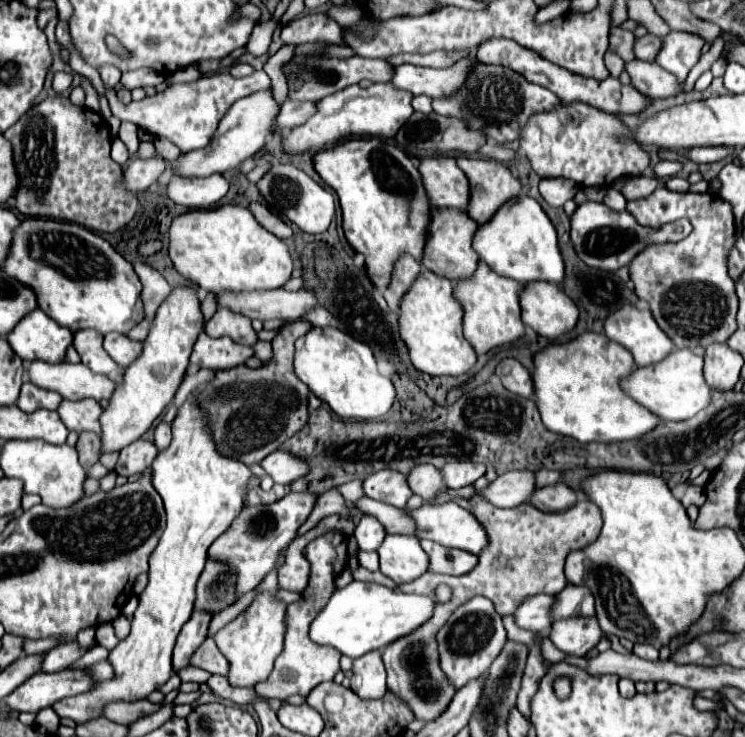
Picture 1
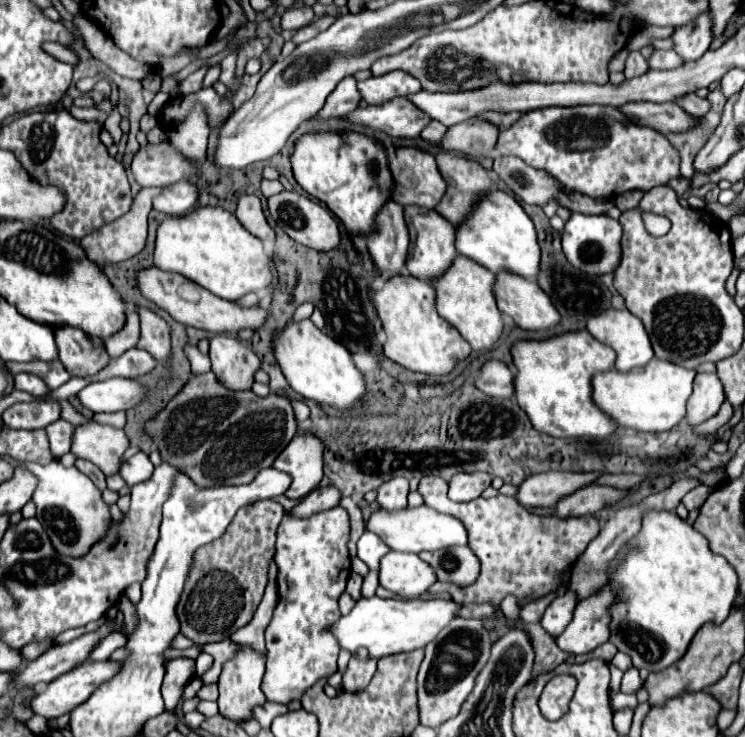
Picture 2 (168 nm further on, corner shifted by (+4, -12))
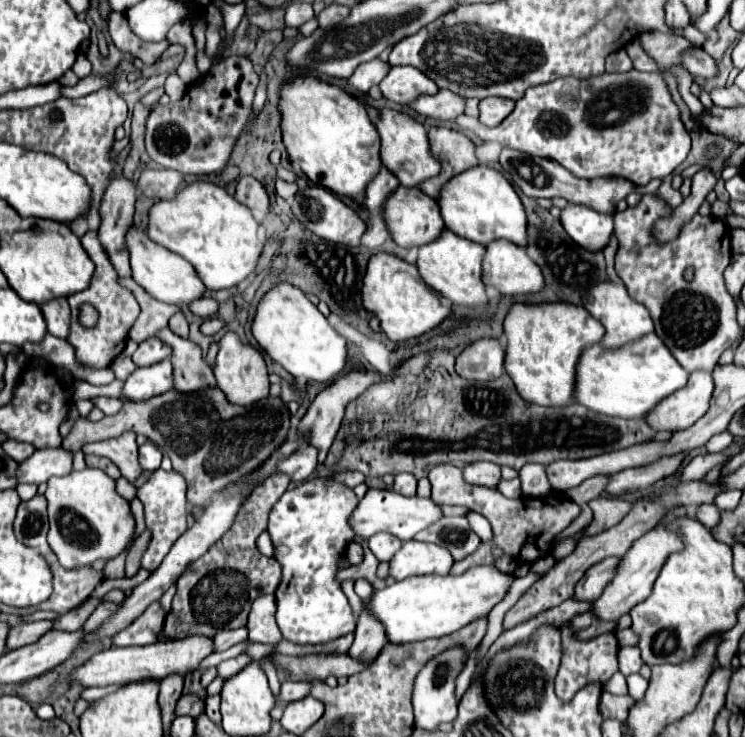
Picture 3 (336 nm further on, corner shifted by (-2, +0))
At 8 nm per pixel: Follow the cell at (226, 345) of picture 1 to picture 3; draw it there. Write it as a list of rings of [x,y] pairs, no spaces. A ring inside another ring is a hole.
[[[177,310],[177,312],[171,316],[171,320],[169,320],[167,326],[169,326],[175,334],[179,334],[181,338],[187,338],[187,334],[189,334],[189,326],[187,326],[187,320],[185,320],[185,316],[183,316],[181,310]]]

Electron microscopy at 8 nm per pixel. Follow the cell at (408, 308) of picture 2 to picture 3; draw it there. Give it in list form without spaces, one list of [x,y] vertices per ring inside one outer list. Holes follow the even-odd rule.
[[[377,252],[369,258],[361,288],[361,302],[365,310],[379,318],[381,330],[393,342],[419,338],[451,314],[451,300],[445,300],[439,292],[433,292],[433,288],[421,280],[417,266],[387,252]]]

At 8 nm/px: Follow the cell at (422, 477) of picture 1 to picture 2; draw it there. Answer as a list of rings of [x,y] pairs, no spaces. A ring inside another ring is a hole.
[[[423,476],[417,490],[427,506],[463,522],[469,532],[469,548],[481,562],[481,574],[471,586],[459,588],[435,582],[429,588],[429,592],[447,590],[459,604],[493,604],[495,610],[501,610],[501,600],[507,594],[513,594],[517,602],[529,602],[555,592],[565,584],[563,574],[583,554],[583,548],[587,548],[587,544],[601,532],[601,522],[595,516],[567,520],[537,516],[519,506],[511,496],[495,496],[489,500],[475,498],[461,504],[451,502],[447,498],[447,482],[439,476]]]

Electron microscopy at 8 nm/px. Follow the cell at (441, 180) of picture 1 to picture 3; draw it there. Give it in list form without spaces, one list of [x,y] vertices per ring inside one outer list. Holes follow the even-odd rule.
[[[381,108],[379,116],[373,122],[377,126],[379,138],[381,138],[381,162],[387,166],[403,186],[417,186],[419,182],[437,176],[441,172],[441,164],[431,156],[429,152],[429,140],[427,130],[421,122],[415,118],[401,114],[391,108]]]

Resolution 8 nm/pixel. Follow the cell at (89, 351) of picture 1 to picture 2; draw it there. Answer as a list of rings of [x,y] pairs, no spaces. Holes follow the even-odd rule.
[[[57,328],[55,340],[59,346],[59,360],[71,376],[95,376],[109,362],[105,346],[95,344],[85,332],[79,332],[79,328]]]

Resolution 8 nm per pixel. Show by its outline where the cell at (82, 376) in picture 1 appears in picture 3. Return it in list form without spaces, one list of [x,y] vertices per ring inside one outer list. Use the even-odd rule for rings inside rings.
[[[171,358],[157,362],[147,368],[137,368],[125,382],[123,396],[131,400],[149,400],[161,396],[173,388],[173,366]]]

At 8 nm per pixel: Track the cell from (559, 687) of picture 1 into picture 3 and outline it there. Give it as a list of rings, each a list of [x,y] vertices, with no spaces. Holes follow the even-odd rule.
[[[561,626],[561,642],[563,642],[563,658],[555,678],[555,694],[561,700],[571,700],[581,688],[589,684],[599,684],[601,688],[605,688],[607,680],[619,670],[617,668],[619,644],[613,632],[605,632],[601,636],[595,636],[593,640],[577,640],[577,636],[569,632],[569,628]]]

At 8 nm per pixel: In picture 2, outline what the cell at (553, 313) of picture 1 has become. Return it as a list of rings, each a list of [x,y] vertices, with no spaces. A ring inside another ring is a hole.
[[[501,272],[495,284],[495,298],[499,310],[511,316],[513,322],[523,330],[551,330],[561,320],[557,308],[551,304],[551,298],[533,280]]]

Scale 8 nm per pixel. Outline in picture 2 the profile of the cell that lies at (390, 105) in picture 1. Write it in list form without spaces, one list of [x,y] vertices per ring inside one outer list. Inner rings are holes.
[[[393,98],[387,100],[383,104],[369,104],[367,108],[357,108],[353,112],[349,112],[343,120],[351,122],[351,124],[359,124],[365,128],[373,128],[373,130],[381,130],[383,134],[391,136],[391,138],[415,138],[421,134],[423,126],[427,124],[427,114],[421,112],[413,102],[409,102],[407,98]]]

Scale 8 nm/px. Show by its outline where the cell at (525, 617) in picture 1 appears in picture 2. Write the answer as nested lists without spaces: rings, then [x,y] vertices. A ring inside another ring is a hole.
[[[565,592],[563,596],[559,596],[559,598],[555,598],[551,602],[551,606],[545,610],[545,614],[543,614],[539,624],[551,636],[559,636],[559,632],[563,632],[563,626],[571,622],[575,606],[577,606],[577,600],[575,600],[573,592]]]

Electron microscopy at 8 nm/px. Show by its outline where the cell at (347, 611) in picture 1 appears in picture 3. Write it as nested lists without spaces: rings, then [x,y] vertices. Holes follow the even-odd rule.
[[[495,566],[469,568],[469,572],[461,576],[411,576],[377,590],[369,600],[369,612],[385,624],[387,638],[393,644],[441,638],[481,616],[489,616],[493,606],[505,598],[513,580],[513,574],[503,574]]]

